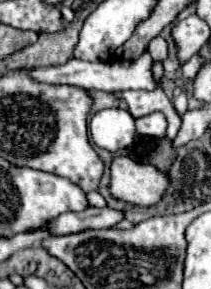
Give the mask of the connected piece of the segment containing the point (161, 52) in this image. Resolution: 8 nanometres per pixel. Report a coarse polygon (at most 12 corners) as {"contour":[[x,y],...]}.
{"contour":[[161,36],[149,42],[149,54],[155,62],[165,62],[169,50]]}

